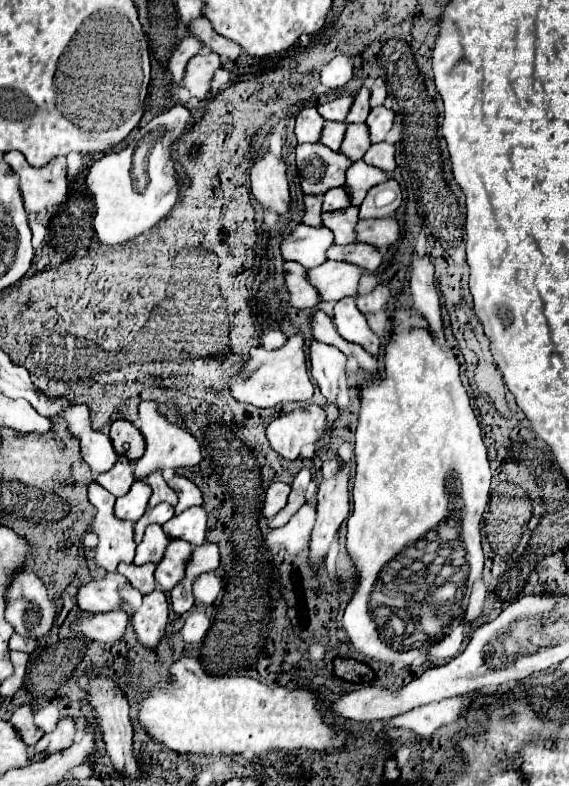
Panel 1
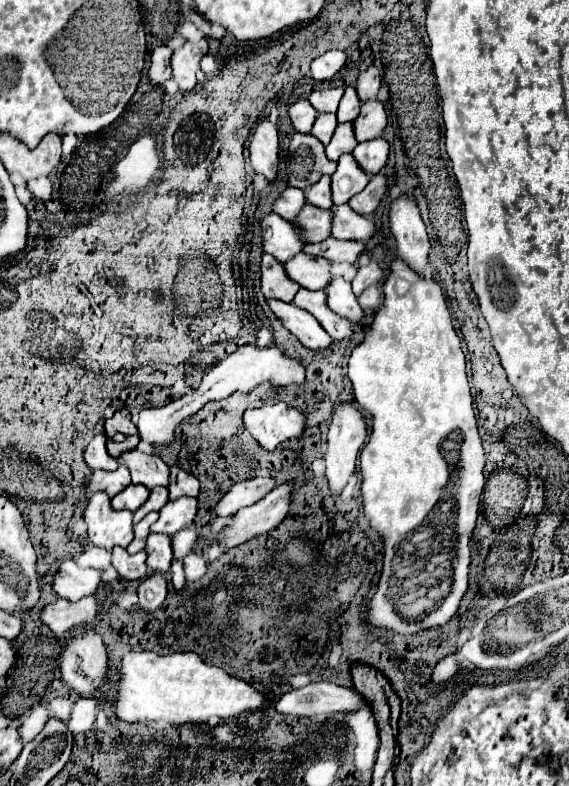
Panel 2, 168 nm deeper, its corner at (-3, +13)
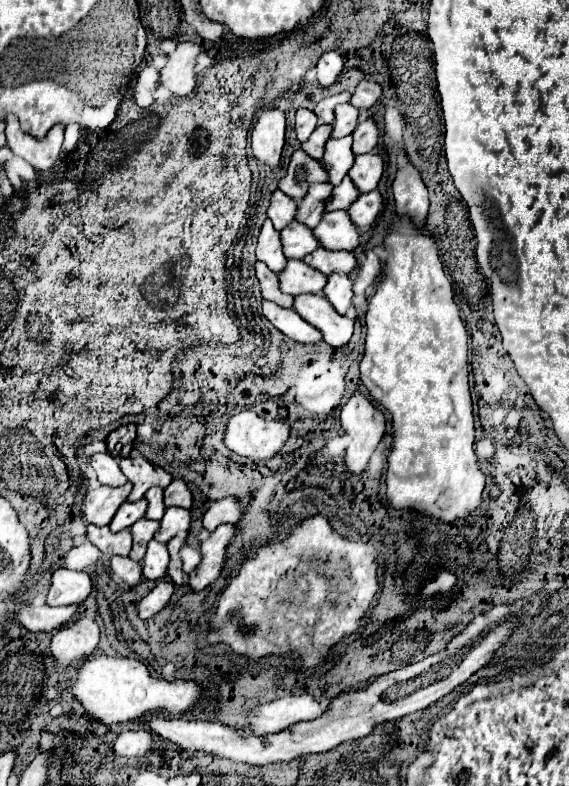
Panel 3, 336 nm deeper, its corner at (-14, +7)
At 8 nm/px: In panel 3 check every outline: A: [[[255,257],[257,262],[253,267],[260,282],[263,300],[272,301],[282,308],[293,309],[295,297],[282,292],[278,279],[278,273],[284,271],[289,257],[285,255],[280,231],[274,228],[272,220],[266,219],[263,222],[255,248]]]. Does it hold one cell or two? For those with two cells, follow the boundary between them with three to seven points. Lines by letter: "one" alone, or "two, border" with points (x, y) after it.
A: two, border (257, 261), (263, 261), (277, 274)

